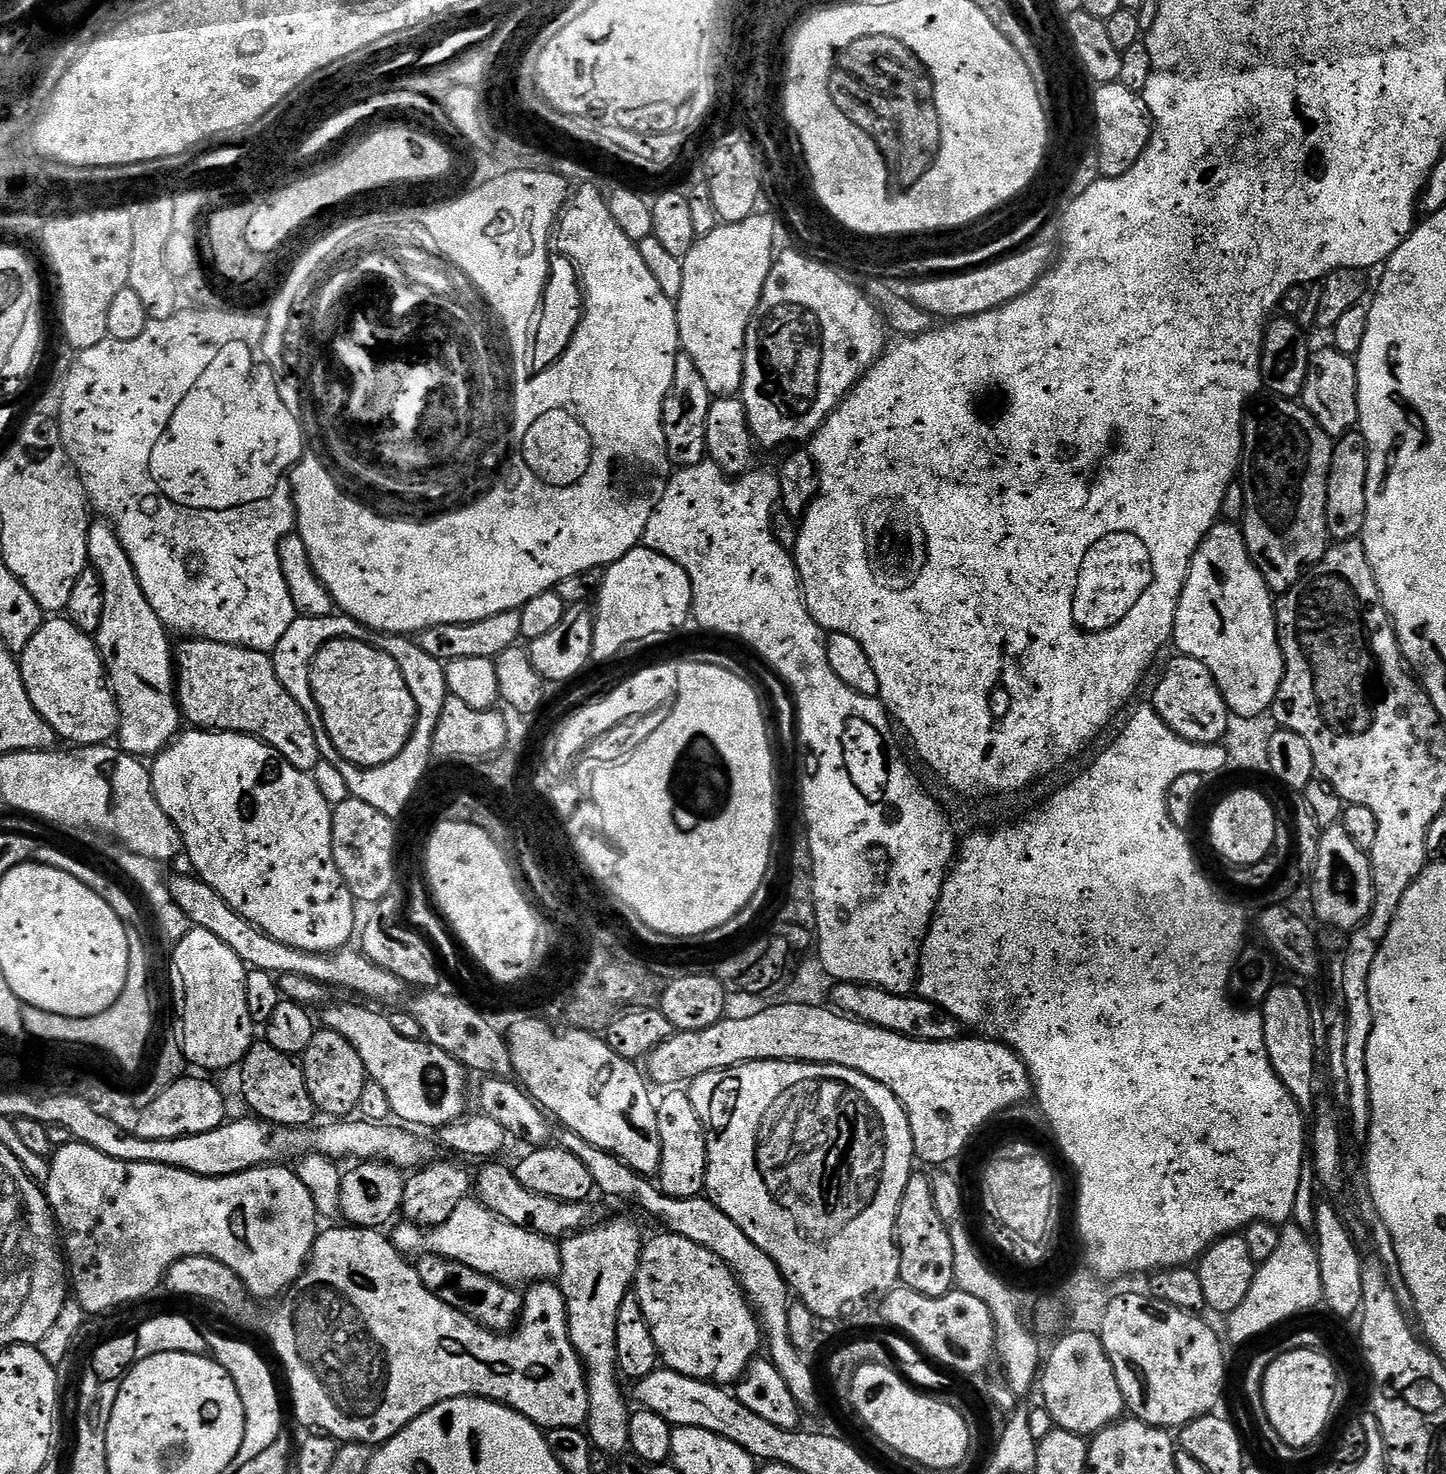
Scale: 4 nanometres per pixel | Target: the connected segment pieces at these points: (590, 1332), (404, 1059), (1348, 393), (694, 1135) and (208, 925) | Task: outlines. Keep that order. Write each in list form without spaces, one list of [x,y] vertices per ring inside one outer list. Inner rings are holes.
[[[604,1220],[595,1224],[573,1232],[560,1244],[558,1283],[568,1307],[570,1342],[580,1355],[584,1378],[588,1381],[586,1433],[595,1451],[604,1452],[609,1458],[620,1458],[629,1451],[632,1412],[620,1389],[622,1380],[616,1367],[616,1326],[618,1310],[636,1283],[642,1239],[639,1226],[628,1220]]]
[[[325,1003],[324,1013],[318,1016],[319,1023],[327,1031],[337,1032],[354,1046],[358,1058],[362,1058],[367,1079],[378,1082],[390,1100],[392,1116],[408,1126],[421,1124],[424,1128],[438,1130],[443,1124],[465,1115],[468,1104],[468,1080],[466,1069],[450,1054],[435,1048],[424,1038],[402,1038],[390,1026],[385,1013],[371,1012],[363,1003]],[[324,1023],[324,1024],[323,1024]],[[405,1120],[405,1121],[404,1121]]]
[[[1336,348],[1313,351],[1308,357],[1308,373],[1299,399],[1327,436],[1339,438],[1353,431],[1360,422],[1355,359]]]
[[[676,1086],[664,1097],[655,1101],[658,1118],[658,1138],[660,1139],[660,1170],[658,1187],[670,1198],[690,1199],[700,1196],[705,1191],[704,1179],[708,1173],[708,1143],[704,1137],[704,1123],[694,1110],[687,1091]]]
[[[195,875],[176,876],[167,881],[174,902],[186,914],[193,927],[208,930],[216,938],[221,938],[243,963],[251,969],[271,972],[279,978],[282,975],[298,975],[313,979],[329,989],[341,988],[344,992],[357,992],[365,1001],[396,1000],[406,991],[403,980],[399,980],[390,970],[382,970],[382,966],[371,964],[363,951],[352,946],[339,948],[337,952],[303,952],[294,950],[294,946],[286,946],[286,942],[278,942],[260,931],[256,925],[244,920],[226,901],[203,880]]]

